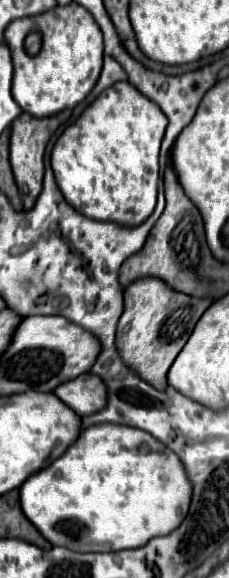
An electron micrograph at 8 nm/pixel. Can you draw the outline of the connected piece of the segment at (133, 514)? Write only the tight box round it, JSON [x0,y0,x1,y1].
[20,424,192,552]

